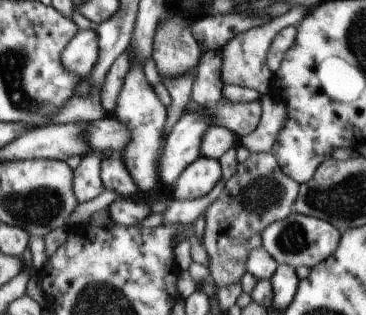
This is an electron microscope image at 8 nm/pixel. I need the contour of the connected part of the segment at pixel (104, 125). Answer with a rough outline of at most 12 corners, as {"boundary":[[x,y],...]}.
{"boundary":[[106,116],[90,122],[86,142],[91,152],[120,153],[130,128]]}

